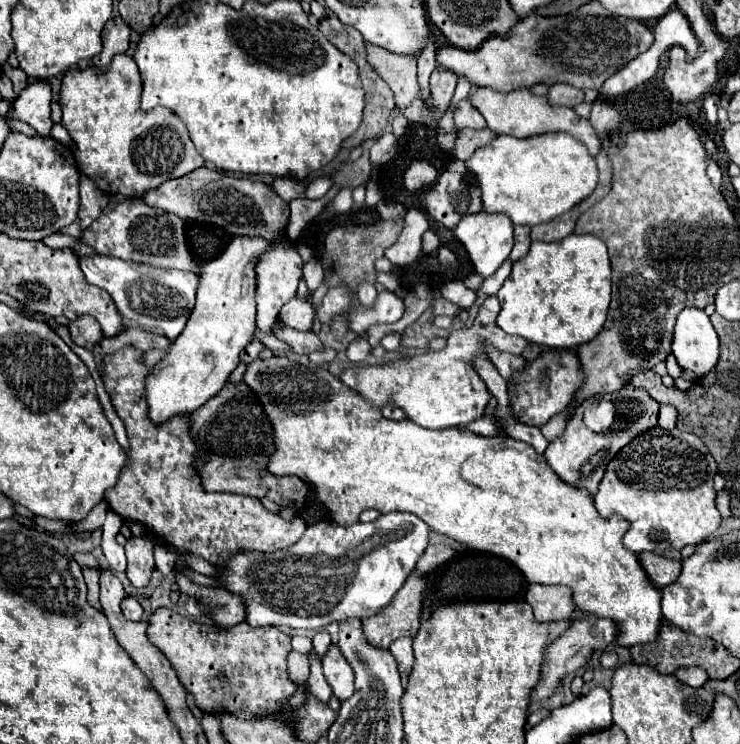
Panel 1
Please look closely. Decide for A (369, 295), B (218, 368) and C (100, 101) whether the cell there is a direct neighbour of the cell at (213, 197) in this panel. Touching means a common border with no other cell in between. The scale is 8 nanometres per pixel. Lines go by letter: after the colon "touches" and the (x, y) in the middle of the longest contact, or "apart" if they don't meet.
A: apart
B: touches (253, 236)
C: touches (174, 178)

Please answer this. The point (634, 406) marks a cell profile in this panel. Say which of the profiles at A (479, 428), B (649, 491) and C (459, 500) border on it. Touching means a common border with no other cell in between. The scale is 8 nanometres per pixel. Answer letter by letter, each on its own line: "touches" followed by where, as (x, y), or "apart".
A: apart
B: touches (616, 454)
C: touches (563, 479)

